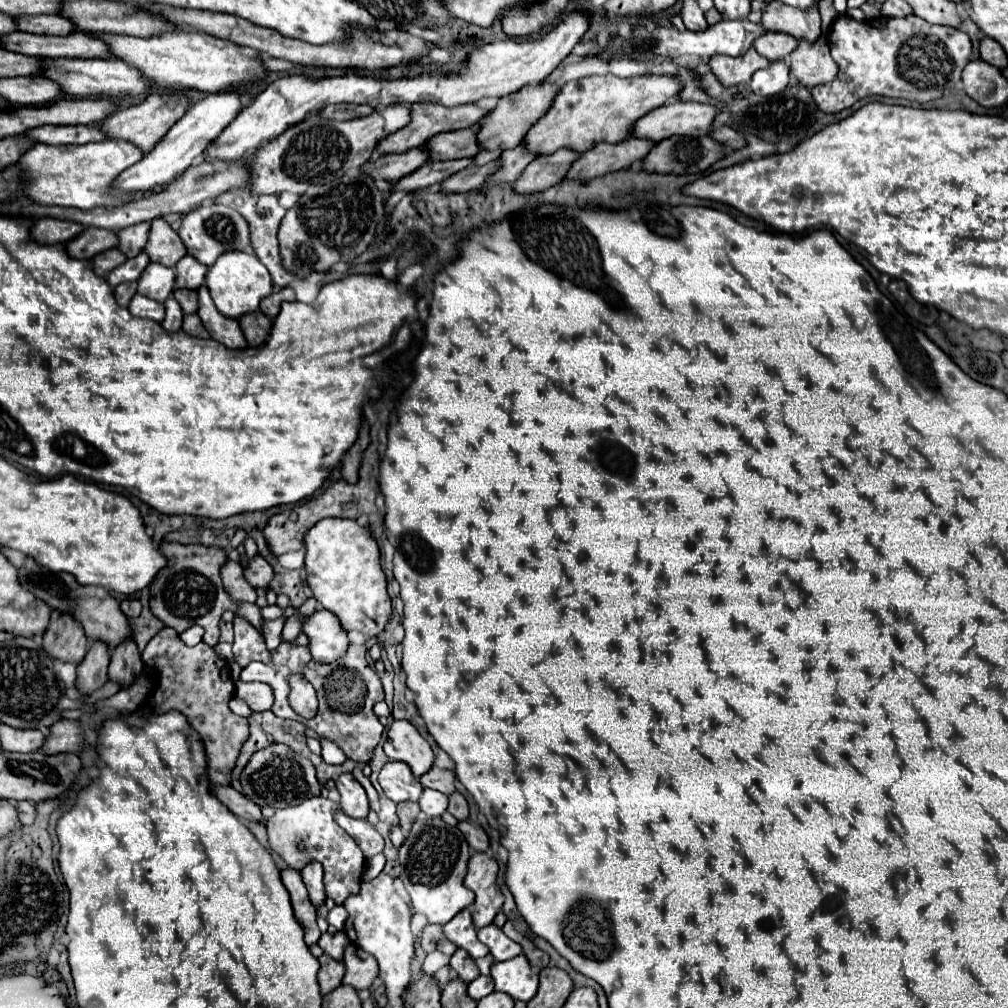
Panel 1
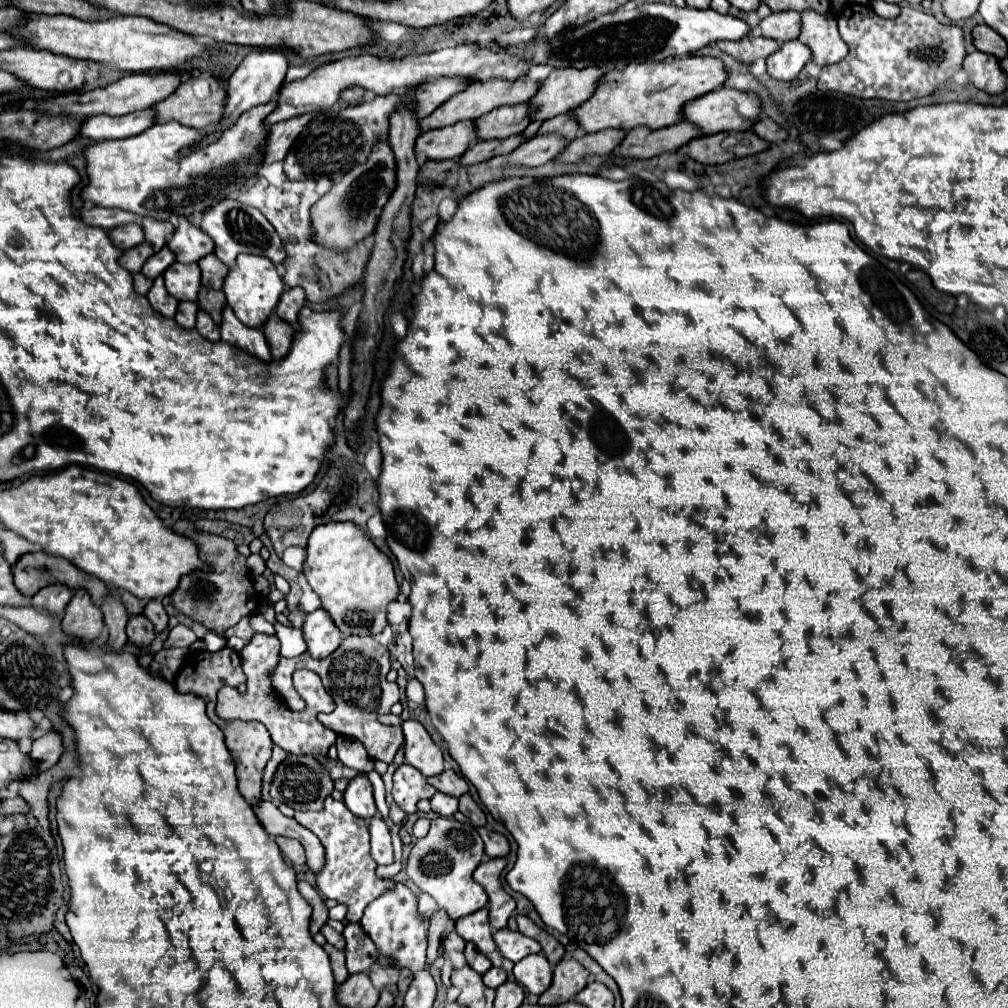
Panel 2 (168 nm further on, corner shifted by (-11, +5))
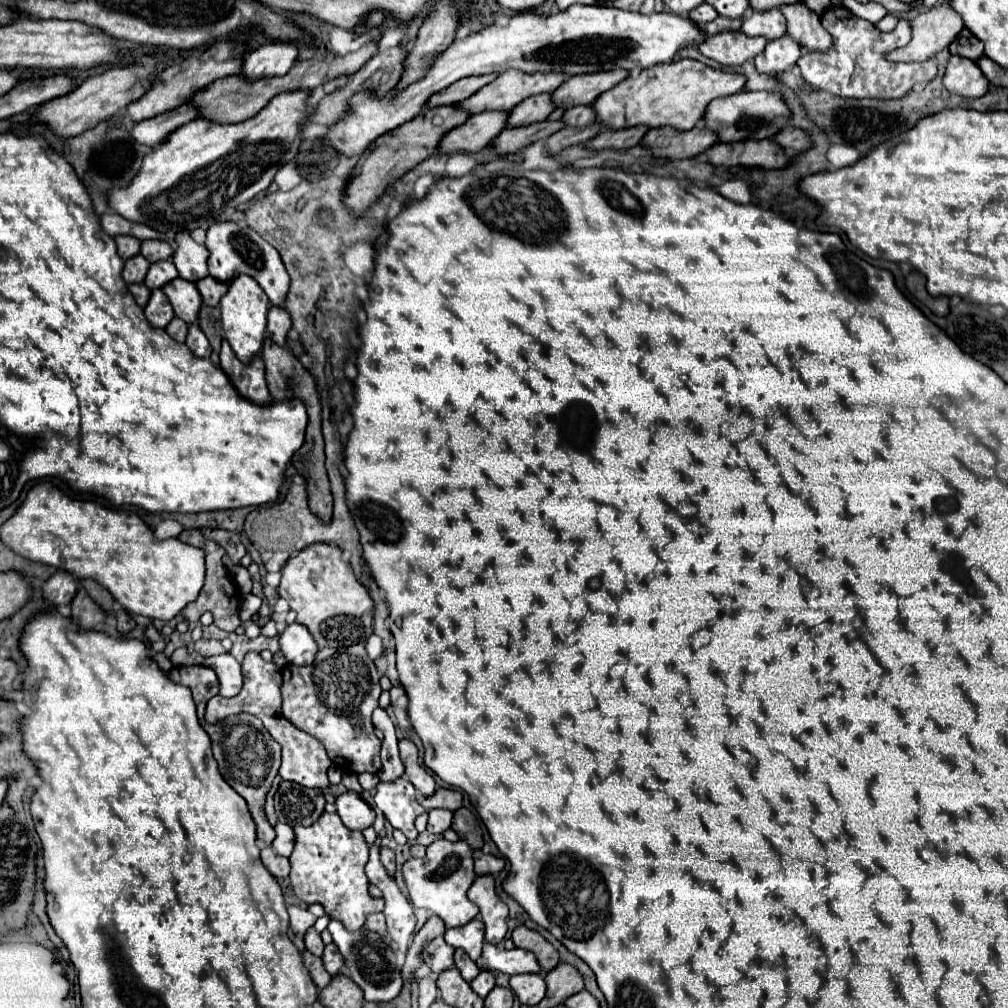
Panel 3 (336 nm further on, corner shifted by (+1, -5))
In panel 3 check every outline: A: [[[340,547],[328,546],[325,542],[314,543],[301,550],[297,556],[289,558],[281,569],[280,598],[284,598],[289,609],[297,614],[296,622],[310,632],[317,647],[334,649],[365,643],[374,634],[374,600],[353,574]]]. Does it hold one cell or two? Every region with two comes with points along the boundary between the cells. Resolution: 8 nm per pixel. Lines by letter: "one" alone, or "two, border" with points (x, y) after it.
A: one

